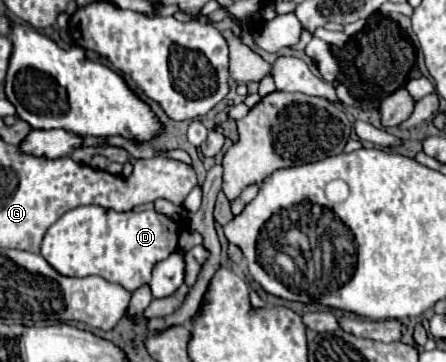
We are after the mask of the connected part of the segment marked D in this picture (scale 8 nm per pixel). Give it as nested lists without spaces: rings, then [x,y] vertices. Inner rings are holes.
[[[78,206],[48,228],[40,254],[62,276],[100,276],[134,292],[150,282],[158,262],[178,250],[182,230],[182,222],[156,210],[116,212],[102,206]]]

